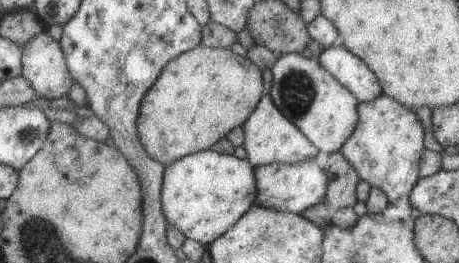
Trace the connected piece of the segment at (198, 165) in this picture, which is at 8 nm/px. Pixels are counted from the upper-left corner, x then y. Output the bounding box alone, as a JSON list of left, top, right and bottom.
[162,148,257,244]

